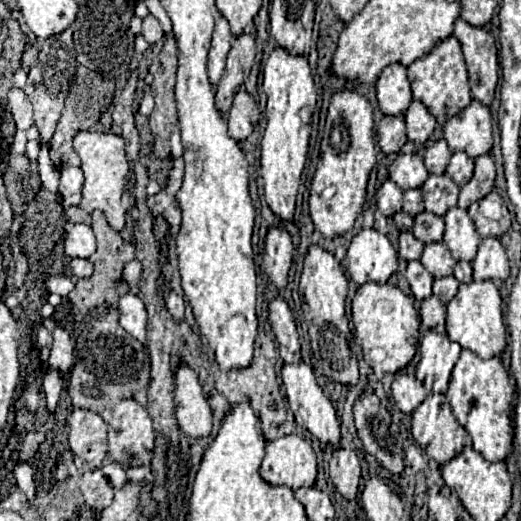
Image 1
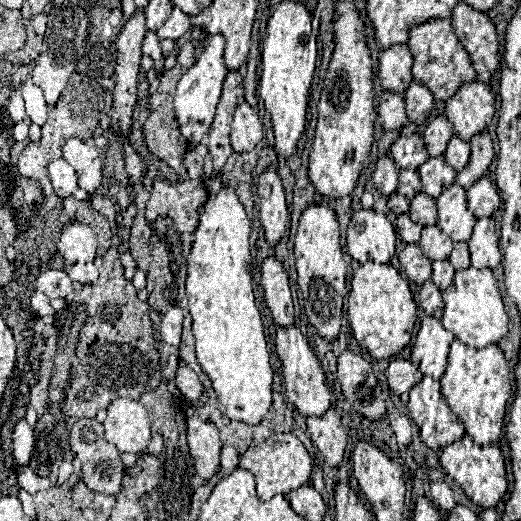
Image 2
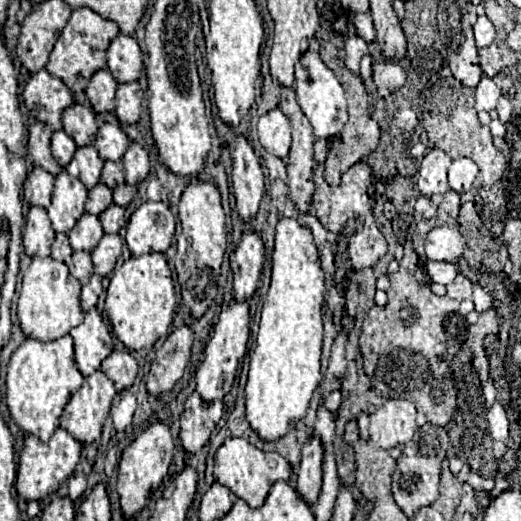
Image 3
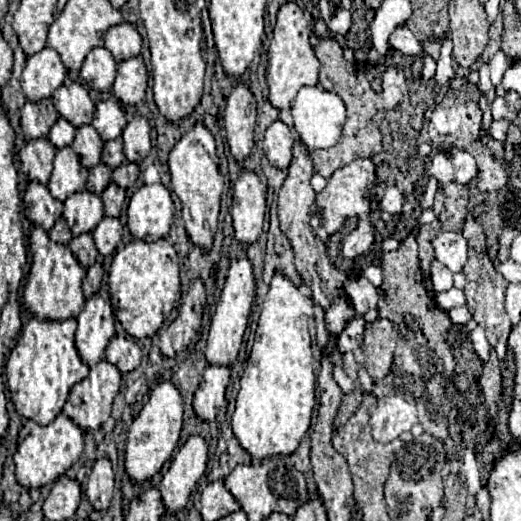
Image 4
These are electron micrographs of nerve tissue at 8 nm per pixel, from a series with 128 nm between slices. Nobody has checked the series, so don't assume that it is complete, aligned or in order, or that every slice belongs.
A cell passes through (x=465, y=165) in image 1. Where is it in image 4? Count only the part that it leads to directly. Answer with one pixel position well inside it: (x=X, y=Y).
(x=62, y=134)

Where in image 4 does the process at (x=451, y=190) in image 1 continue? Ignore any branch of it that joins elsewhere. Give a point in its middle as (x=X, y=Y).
(x=87, y=145)

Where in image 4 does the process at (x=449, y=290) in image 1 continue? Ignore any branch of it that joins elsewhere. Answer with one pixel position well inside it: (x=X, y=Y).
(x=83, y=246)

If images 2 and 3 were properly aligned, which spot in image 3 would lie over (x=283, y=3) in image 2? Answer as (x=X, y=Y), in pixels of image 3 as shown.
(x=237, y=3)

